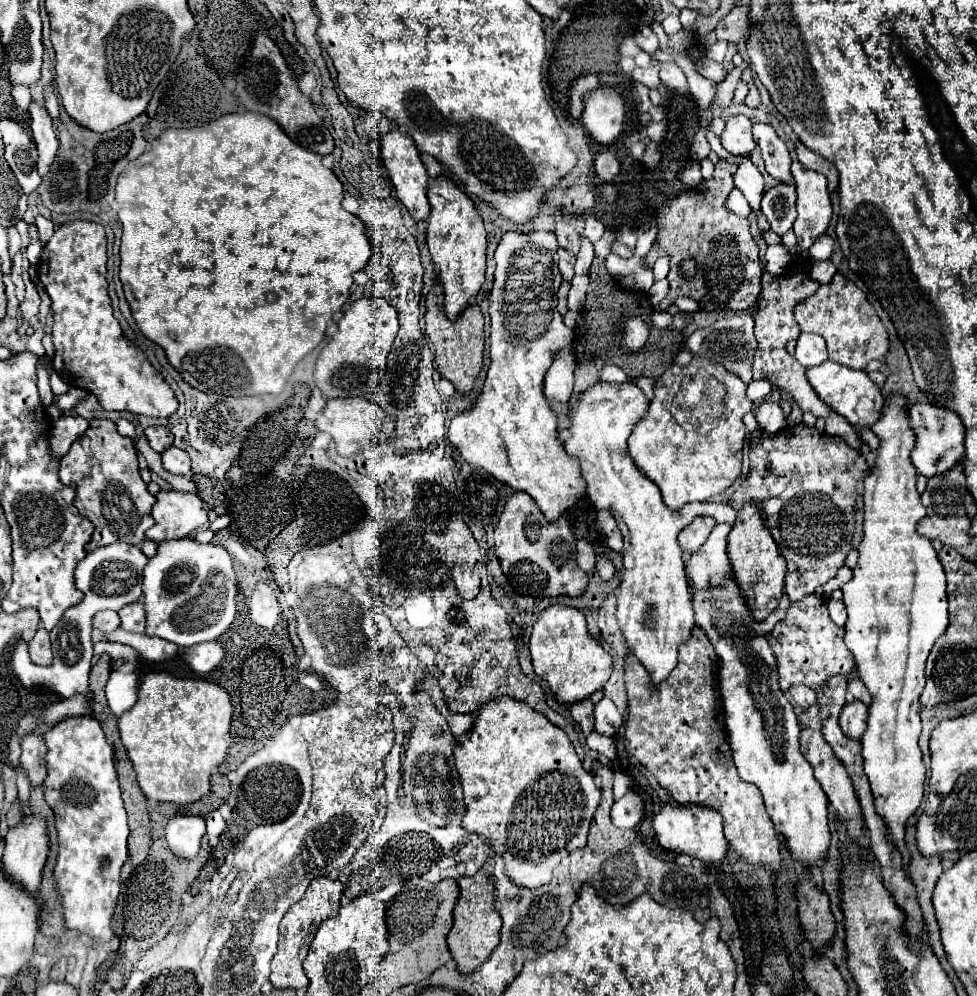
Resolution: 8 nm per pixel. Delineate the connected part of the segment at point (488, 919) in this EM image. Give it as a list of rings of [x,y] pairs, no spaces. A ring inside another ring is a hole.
[[[493,860],[485,862],[479,868],[479,874],[475,878],[465,876],[459,880],[459,902],[453,910],[453,928],[447,936],[447,944],[449,944],[449,952],[453,956],[453,960],[457,962],[457,970],[461,974],[471,974],[475,972],[489,956],[491,952],[497,948],[499,940],[501,940],[501,916],[495,910],[495,894],[493,894],[493,884],[489,884],[493,876]]]

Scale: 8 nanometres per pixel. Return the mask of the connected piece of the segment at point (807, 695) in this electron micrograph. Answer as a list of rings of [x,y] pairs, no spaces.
[[[793,686],[789,692],[791,692],[793,700],[797,704],[801,704],[803,708],[809,708],[811,704],[815,704],[815,692],[809,686]]]

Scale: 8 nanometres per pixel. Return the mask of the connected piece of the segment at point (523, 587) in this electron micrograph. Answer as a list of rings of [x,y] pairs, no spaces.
[[[525,492],[513,494],[495,526],[495,554],[513,590],[521,596],[581,596],[587,588],[587,574],[575,562],[575,542],[565,518],[547,522],[533,498]]]

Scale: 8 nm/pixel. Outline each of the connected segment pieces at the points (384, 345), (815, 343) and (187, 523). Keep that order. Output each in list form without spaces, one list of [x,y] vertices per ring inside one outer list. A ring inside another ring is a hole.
[[[361,298],[351,304],[337,324],[337,332],[321,350],[315,364],[315,384],[325,398],[367,396],[373,392],[387,368],[387,354],[399,330],[397,310],[385,298]],[[343,382],[343,394],[341,394]]]
[[[805,334],[797,338],[797,348],[795,348],[795,358],[805,366],[819,366],[827,360],[827,348],[825,340],[819,334]]]
[[[161,490],[151,516],[155,518],[155,526],[151,526],[145,536],[155,542],[185,538],[209,522],[203,500],[197,494],[177,490]]]

